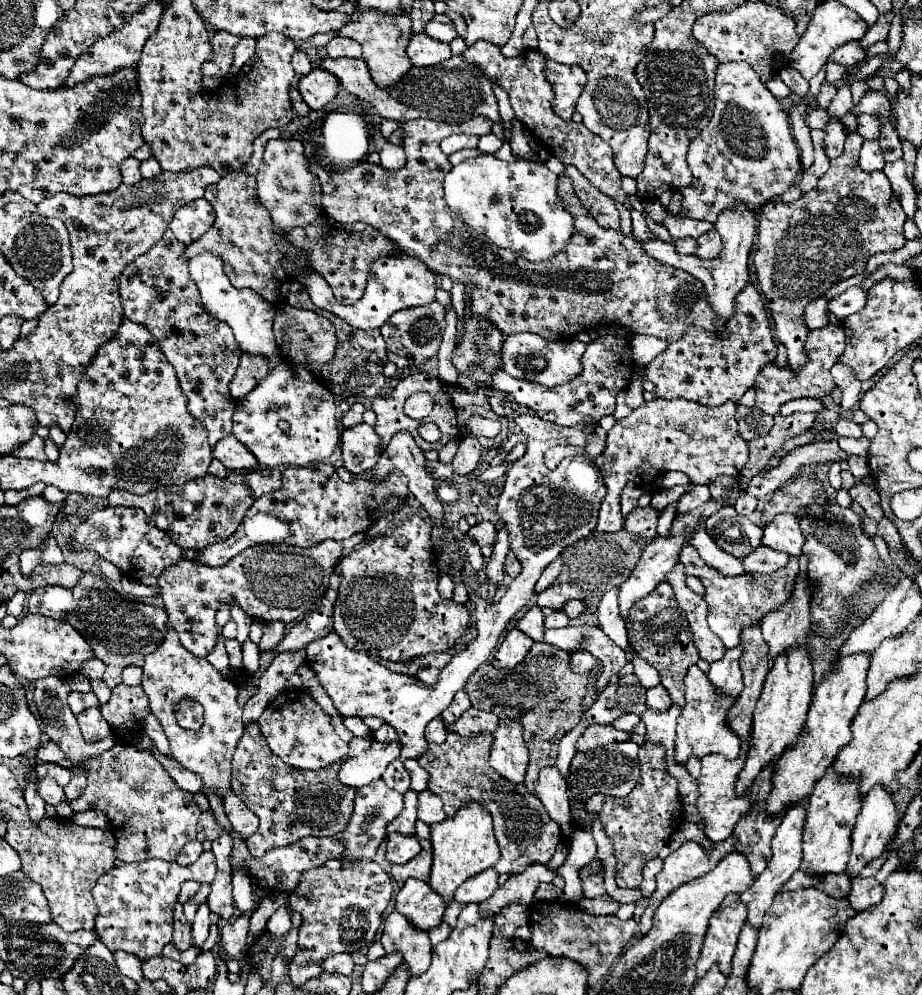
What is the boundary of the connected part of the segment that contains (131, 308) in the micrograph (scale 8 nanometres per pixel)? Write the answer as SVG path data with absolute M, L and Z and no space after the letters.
M166 230L162 240L158 240L146 254L138 256L134 262L130 262L122 270L122 278L118 282L120 302L122 302L126 318L136 324L146 326L152 332L152 336L158 340L160 352L174 366L180 388L188 396L190 414L194 414L194 418L198 418L206 426L208 440L214 446L224 436L232 434L232 414L236 408L236 400L230 396L228 384L238 366L240 350L232 336L232 330L224 322L214 322L214 318L210 318L202 310L202 306L198 302L198 290L194 290L194 282L190 282L190 274L186 270L188 260L182 258L184 248L186 246L182 242L178 242L170 230Z

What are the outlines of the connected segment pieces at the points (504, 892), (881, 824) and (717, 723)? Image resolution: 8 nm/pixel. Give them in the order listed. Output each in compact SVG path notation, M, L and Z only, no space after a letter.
M532 864L522 874L512 874L508 878L508 882L494 892L490 902L480 904L482 918L492 918L492 916L500 914L500 910L504 906L508 906L510 902L530 904L538 884L540 882L552 882L554 876L556 876L556 872L548 870L544 864Z
M874 786L874 790L870 790L866 794L866 798L862 802L862 810L856 818L854 828L852 828L852 850L850 850L850 860L848 860L848 868L846 868L846 874L850 878L856 878L868 862L882 856L884 846L894 836L898 824L900 824L900 818L898 818L898 812L894 808L892 794L886 794L880 786Z
M690 666L684 678L686 684L686 704L682 714L678 716L676 726L676 764L686 764L692 756L702 760L706 754L722 754L728 760L738 758L740 754L740 738L726 726L726 710L734 706L734 700L720 698L710 684L708 676L700 672L698 666Z

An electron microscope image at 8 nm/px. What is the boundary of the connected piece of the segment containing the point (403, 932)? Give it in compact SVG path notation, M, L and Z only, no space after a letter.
M396 910L386 918L380 942L388 954L392 952L402 954L410 978L424 974L426 968L430 966L432 946L428 932L410 930L410 926L406 926L406 918L402 918L402 914L398 914Z

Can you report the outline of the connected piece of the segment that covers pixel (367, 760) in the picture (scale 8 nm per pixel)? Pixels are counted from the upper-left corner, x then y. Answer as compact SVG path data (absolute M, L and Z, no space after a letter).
M372 742L372 746L368 750L364 750L362 754L348 758L340 770L338 770L338 780L348 786L348 788L358 788L358 786L366 786L376 782L386 766L398 758L400 754L400 746L398 742L394 744L380 744L380 742Z

